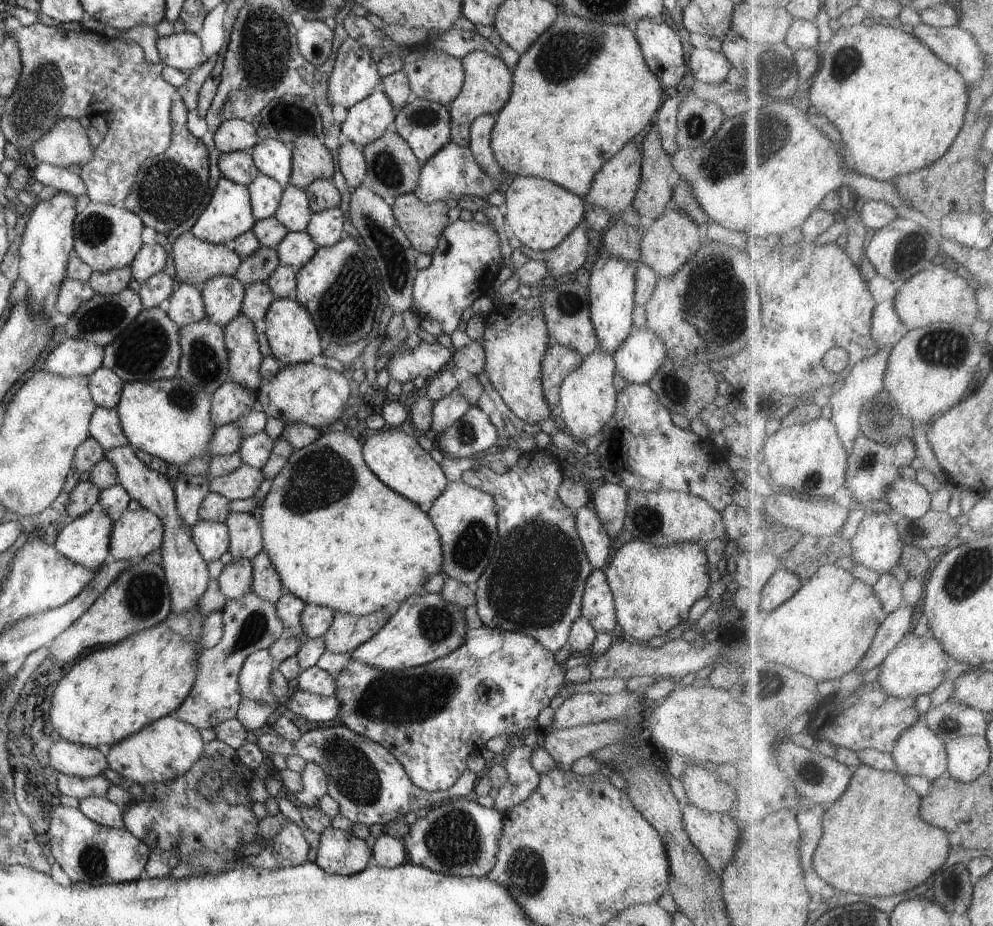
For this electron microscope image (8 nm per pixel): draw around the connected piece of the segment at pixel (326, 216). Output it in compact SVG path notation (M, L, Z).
M339 207L311 214L305 230L318 247L336 244L344 232L344 212Z

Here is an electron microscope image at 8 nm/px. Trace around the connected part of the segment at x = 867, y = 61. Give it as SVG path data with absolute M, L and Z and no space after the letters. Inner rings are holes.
M864 22L862 25L843 27L837 31L831 42L822 50L822 67L820 74L814 79L811 92L813 110L819 113L824 120L831 121L842 134L844 144L850 146L854 154L855 168L864 176L870 176L881 181L896 180L900 175L910 174L934 166L944 158L960 136L967 121L967 114L971 105L971 89L962 72L948 64L931 47L926 46L920 38L912 33L904 32L902 28L893 28L890 23L876 24Z

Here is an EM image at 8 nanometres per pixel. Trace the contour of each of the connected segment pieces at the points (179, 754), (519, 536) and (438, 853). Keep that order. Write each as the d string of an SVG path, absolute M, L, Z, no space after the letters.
M170 714L149 723L119 744L105 749L105 757L109 768L114 772L130 782L144 785L184 776L194 766L194 762L203 756L203 752L204 742L200 730Z
M547 448L536 449L530 453L524 453L520 456L518 463L513 464L511 467L508 467L508 470L503 474L498 474L492 471L487 463L480 461L480 468L474 469L471 468L462 474L461 481L468 486L481 489L494 498L496 502L496 512L498 512L498 544L494 549L494 554L490 564L486 566L484 572L482 572L480 578L476 581L476 586L478 586L475 591L476 595L476 608L478 610L478 615L482 624L487 627L496 627L498 630L503 630L504 632L510 631L515 633L526 634L532 638L535 638L544 648L547 648L552 653L556 653L566 642L568 642L571 626L576 618L581 616L581 600L586 586L586 580L589 574L592 572L593 566L590 564L586 556L582 541L580 540L579 534L577 533L575 526L575 513L560 500L558 496L558 487L562 484L564 480L564 466L562 462L556 457L551 456Z
M474 796L471 798L456 798L442 803L442 806L433 806L418 814L413 823L409 824L408 833L404 834L401 839L404 842L407 860L412 864L426 867L446 876L483 878L496 864L498 842L500 842L500 836L502 836L503 824L503 813L480 805Z

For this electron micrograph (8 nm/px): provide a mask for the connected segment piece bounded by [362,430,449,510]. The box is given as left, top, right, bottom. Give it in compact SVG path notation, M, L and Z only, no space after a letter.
M403 431L384 432L369 437L362 446L366 466L388 488L417 504L422 510L430 508L432 503L444 492L449 480L440 465L426 452L415 439Z

